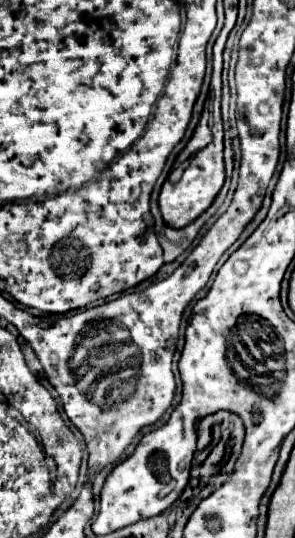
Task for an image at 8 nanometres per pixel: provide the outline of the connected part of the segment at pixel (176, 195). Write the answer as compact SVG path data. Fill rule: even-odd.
M190 138L190 142L178 154L174 164L182 168L182 176L176 184L172 184L170 180L164 182L158 204L160 204L162 216L168 220L168 224L172 224L172 228L184 228L188 222L194 222L214 202L216 194L220 192L220 188L224 184L222 142L216 144L216 146L210 146L208 152L204 152L202 148L192 146L192 138Z

